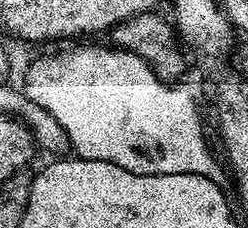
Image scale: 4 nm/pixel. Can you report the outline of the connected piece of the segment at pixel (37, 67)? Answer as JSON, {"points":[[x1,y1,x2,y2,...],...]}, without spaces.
{"points":[[79,47,39,57,25,73,24,95,57,119,66,131,68,144,82,159,109,161,138,176,171,176,189,172,220,185,226,184,228,172,220,158,211,152,192,87,184,81,166,83,140,55,126,49,114,50]]}

